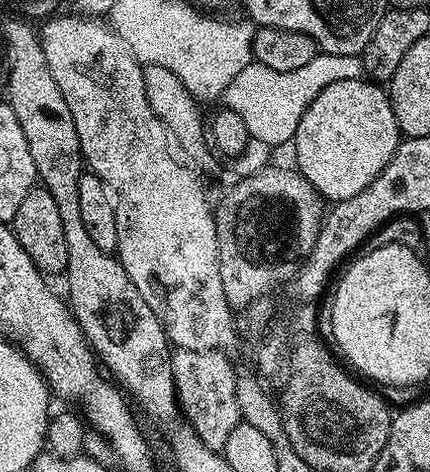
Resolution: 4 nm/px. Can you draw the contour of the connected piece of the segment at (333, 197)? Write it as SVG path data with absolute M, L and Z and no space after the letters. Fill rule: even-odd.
M366 78L325 86L304 112L293 139L294 167L327 202L348 200L374 182L399 149L401 133L386 87Z

